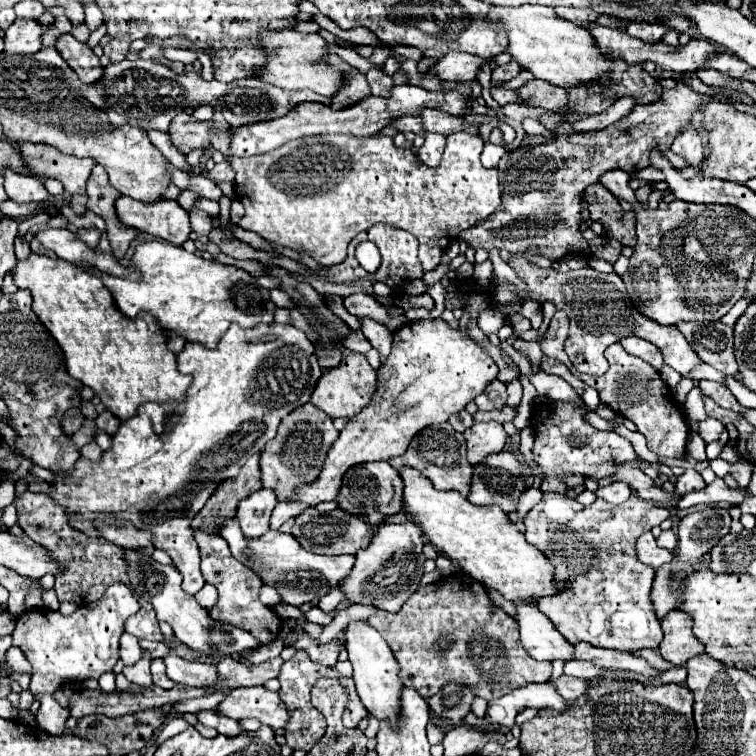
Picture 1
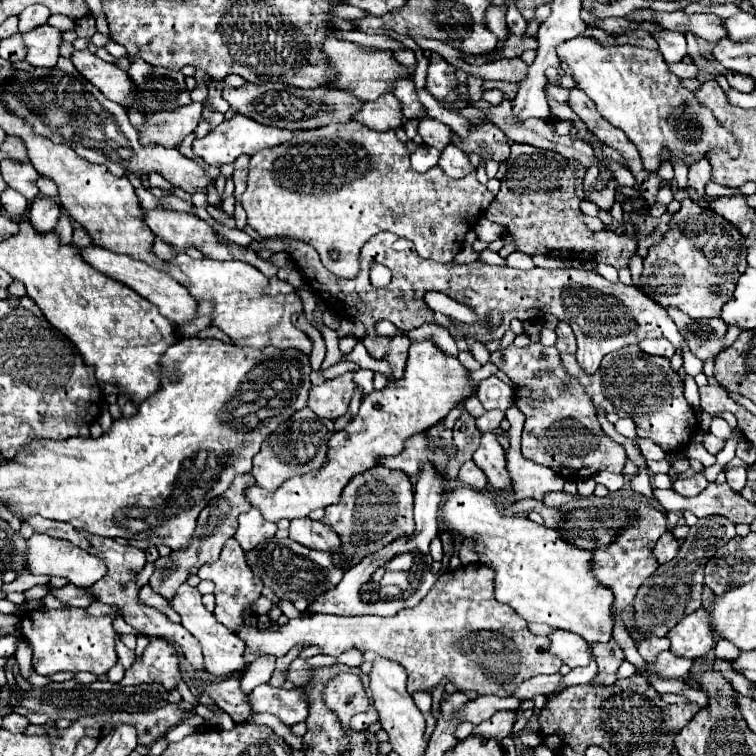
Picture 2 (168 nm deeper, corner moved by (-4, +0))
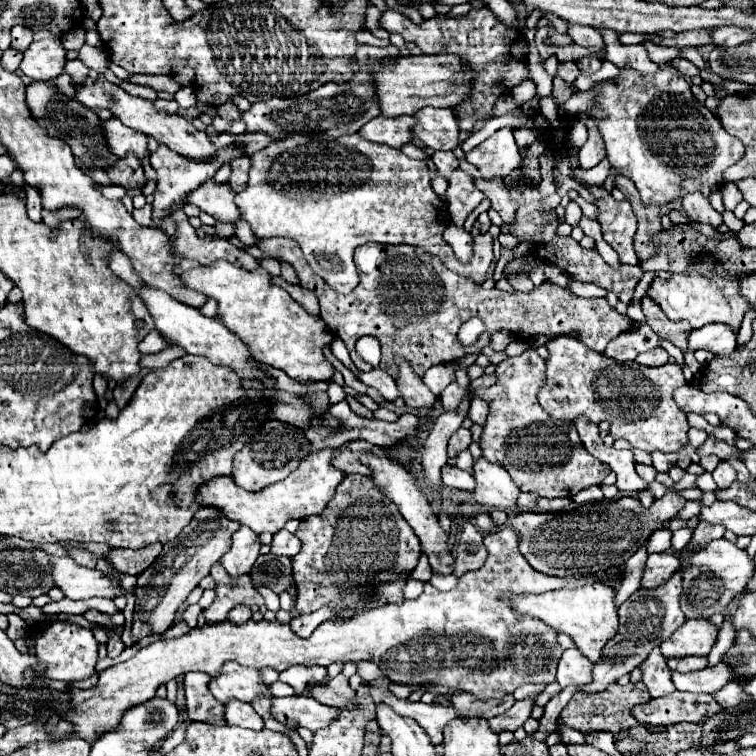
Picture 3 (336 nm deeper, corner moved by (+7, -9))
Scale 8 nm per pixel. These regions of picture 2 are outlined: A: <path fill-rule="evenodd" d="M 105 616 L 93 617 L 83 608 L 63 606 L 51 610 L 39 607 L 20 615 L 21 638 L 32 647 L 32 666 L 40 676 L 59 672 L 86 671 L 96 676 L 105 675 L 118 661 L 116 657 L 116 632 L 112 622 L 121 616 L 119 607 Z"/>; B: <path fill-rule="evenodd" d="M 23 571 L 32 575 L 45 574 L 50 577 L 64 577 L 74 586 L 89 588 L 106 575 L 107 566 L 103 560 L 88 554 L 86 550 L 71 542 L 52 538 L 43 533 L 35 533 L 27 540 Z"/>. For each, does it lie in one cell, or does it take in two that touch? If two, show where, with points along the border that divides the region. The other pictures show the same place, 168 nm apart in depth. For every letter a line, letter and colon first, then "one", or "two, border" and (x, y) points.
A: one
B: one

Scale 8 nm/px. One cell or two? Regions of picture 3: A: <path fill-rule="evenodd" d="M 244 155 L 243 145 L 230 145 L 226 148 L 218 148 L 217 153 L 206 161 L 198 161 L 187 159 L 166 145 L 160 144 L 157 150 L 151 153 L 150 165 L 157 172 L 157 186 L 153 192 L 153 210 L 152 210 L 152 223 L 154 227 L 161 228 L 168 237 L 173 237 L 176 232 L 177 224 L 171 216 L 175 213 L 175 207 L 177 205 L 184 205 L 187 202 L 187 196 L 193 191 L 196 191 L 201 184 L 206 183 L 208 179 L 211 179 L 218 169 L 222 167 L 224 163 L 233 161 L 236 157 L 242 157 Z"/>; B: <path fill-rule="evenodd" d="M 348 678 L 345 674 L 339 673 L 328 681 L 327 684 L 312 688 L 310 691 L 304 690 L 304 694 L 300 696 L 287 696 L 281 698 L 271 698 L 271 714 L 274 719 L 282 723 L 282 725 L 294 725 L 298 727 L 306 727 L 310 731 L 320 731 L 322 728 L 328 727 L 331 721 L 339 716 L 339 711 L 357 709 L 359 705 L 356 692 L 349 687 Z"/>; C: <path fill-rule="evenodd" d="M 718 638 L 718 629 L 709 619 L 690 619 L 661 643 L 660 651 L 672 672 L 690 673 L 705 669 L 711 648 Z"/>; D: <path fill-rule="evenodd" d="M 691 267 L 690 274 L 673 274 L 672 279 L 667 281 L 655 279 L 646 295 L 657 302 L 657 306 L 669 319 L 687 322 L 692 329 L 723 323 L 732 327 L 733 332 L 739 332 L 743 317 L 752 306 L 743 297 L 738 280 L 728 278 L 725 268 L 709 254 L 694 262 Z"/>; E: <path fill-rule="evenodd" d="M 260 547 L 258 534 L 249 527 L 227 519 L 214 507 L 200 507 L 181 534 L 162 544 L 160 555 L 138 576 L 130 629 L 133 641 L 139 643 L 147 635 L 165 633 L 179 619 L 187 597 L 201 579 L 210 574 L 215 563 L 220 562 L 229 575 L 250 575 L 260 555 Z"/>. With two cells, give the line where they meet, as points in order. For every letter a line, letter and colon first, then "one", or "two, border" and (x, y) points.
A: one
B: two, border (304, 695), (312, 696), (317, 701), (336, 707), (339, 710)
C: two, border (705, 656), (688, 655), (672, 657), (667, 660)
D: one
E: two, border (242, 526), (231, 536), (230, 547), (220, 557), (220, 561)

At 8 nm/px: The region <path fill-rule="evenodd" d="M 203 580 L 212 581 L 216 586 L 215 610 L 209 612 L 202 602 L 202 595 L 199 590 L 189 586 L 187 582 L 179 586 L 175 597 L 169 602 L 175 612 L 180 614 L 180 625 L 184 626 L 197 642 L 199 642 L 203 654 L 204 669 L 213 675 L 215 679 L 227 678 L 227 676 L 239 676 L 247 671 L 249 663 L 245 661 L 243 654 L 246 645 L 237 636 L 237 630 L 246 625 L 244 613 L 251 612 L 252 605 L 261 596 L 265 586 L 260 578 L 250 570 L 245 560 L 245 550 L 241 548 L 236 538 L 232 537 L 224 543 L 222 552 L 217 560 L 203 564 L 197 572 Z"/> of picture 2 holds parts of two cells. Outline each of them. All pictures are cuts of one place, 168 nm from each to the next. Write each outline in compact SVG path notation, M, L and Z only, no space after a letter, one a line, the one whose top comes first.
M232 537L224 543L222 552L217 560L203 564L197 572L203 580L212 581L216 586L214 617L226 626L232 633L237 634L237 630L246 625L244 613L251 612L252 605L261 596L265 586L262 585L260 578L255 576L250 570L245 560L245 550L241 548L236 538Z
M183 582L183 585L179 586L179 590L177 590L175 597L171 598L169 604L182 617L180 625L184 626L199 642L203 651L204 669L208 673L213 675L215 679L220 679L235 675L241 677L247 671L249 663L243 657L246 648L245 643L237 634L232 633L231 630L222 625L214 617L213 612L206 610L202 602L202 595L196 587L194 588L189 586L187 582Z

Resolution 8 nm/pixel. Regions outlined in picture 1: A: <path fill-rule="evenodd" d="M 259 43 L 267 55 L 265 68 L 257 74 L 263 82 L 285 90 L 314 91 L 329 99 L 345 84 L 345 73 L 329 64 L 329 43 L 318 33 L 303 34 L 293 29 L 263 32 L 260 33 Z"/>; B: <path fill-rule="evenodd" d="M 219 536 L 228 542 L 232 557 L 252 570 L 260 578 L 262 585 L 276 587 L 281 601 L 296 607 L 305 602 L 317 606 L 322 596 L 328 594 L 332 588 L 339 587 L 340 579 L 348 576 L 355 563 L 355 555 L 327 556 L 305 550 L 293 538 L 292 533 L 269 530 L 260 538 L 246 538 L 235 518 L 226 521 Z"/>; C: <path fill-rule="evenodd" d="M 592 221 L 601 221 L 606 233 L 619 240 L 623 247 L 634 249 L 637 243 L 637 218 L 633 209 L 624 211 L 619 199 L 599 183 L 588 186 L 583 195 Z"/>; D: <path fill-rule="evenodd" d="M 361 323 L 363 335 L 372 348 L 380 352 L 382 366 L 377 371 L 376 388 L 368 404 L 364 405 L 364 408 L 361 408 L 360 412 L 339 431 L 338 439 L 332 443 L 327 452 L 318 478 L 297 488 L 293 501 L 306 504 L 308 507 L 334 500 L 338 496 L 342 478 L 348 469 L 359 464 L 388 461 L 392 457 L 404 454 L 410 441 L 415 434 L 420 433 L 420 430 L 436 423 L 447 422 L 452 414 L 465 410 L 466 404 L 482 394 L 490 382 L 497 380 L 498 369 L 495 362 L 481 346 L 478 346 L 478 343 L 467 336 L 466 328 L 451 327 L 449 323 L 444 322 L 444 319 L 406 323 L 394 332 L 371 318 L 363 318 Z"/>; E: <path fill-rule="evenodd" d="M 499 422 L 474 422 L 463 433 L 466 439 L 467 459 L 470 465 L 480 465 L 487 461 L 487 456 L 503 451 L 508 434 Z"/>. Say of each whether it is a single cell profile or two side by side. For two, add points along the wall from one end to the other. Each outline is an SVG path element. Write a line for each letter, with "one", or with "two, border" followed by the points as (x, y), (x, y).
A: one
B: one
C: one
D: two, border (393, 332), (391, 348), (383, 365)
E: one

